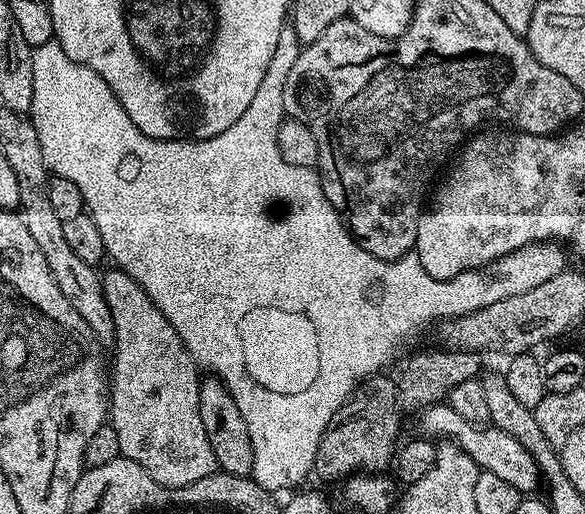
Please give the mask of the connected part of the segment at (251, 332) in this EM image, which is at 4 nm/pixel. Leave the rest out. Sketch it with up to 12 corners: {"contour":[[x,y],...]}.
{"contour":[[293,26],[252,104],[148,138],[57,40],[29,117],[106,254],[236,398],[252,478],[426,312],[284,162]]}

